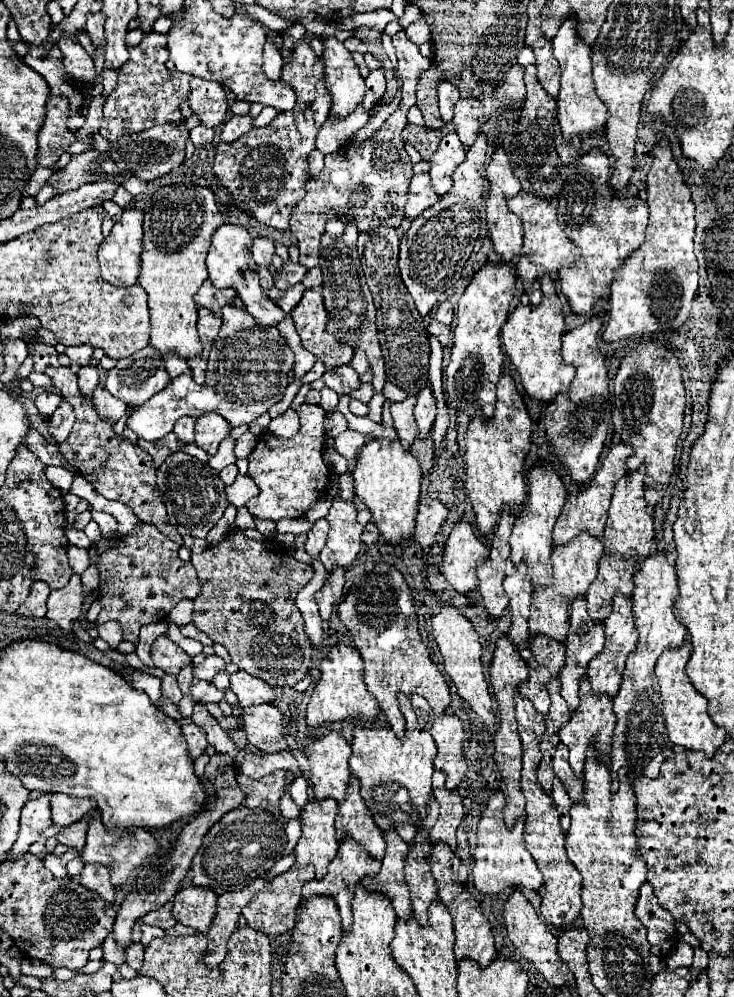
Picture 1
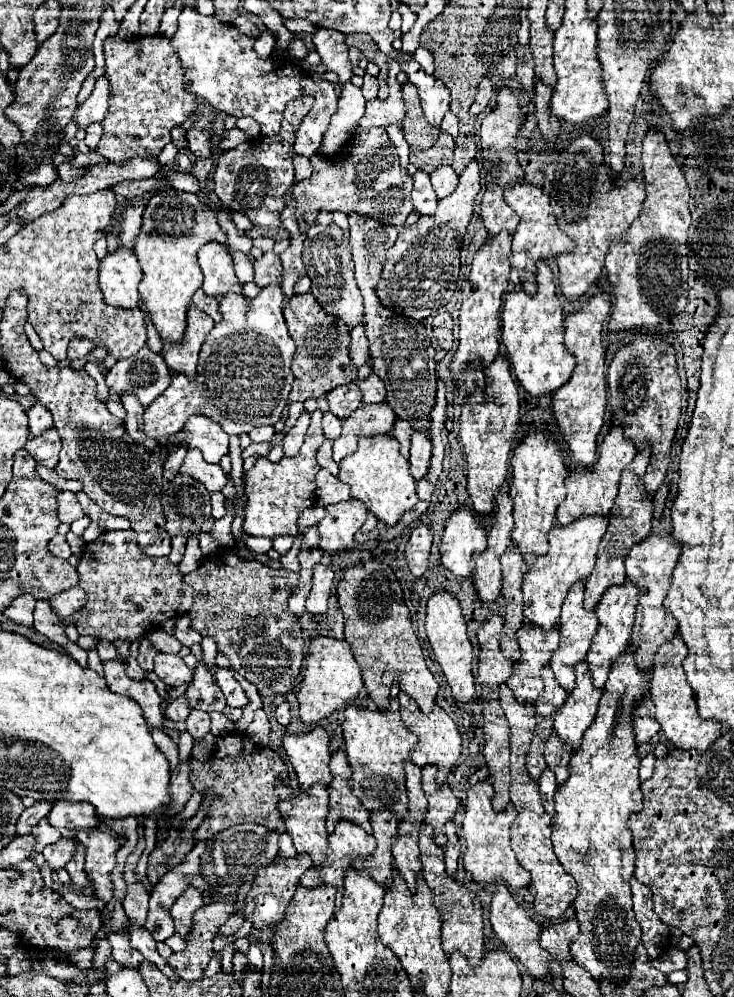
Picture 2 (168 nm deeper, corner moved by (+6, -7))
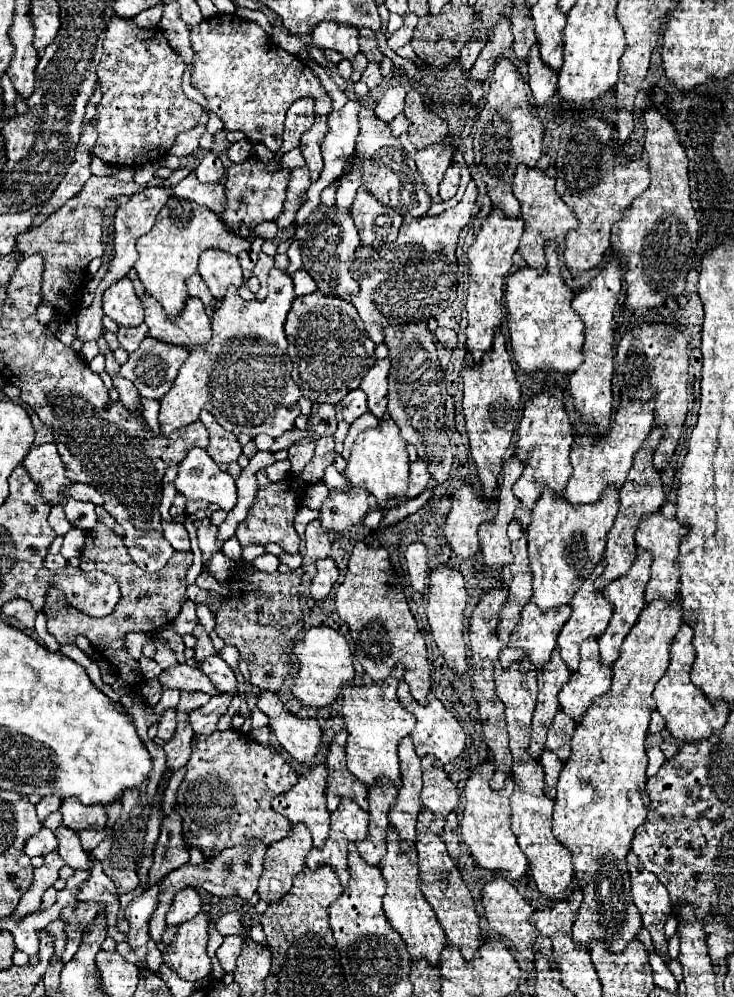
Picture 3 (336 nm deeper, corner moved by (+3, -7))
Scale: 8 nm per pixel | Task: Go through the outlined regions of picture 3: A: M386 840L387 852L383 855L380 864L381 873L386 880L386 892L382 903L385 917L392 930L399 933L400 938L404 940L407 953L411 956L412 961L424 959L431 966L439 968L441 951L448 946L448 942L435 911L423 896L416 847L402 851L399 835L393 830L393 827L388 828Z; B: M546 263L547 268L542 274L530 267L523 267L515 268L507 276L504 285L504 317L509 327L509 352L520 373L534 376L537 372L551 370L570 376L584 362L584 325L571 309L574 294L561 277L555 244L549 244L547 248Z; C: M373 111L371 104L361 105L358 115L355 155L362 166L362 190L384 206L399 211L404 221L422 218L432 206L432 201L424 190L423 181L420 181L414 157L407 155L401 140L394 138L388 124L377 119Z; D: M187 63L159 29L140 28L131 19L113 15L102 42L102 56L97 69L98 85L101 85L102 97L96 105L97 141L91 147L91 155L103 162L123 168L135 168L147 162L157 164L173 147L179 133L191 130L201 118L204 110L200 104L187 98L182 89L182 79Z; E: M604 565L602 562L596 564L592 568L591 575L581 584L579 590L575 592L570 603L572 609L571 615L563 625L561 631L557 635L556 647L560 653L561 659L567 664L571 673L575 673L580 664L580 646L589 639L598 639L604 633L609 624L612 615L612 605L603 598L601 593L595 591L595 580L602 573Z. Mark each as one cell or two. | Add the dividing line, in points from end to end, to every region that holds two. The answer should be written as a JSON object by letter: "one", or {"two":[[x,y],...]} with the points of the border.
{"A":"one","B":"one","C":"one","D":"one","E":"one"}

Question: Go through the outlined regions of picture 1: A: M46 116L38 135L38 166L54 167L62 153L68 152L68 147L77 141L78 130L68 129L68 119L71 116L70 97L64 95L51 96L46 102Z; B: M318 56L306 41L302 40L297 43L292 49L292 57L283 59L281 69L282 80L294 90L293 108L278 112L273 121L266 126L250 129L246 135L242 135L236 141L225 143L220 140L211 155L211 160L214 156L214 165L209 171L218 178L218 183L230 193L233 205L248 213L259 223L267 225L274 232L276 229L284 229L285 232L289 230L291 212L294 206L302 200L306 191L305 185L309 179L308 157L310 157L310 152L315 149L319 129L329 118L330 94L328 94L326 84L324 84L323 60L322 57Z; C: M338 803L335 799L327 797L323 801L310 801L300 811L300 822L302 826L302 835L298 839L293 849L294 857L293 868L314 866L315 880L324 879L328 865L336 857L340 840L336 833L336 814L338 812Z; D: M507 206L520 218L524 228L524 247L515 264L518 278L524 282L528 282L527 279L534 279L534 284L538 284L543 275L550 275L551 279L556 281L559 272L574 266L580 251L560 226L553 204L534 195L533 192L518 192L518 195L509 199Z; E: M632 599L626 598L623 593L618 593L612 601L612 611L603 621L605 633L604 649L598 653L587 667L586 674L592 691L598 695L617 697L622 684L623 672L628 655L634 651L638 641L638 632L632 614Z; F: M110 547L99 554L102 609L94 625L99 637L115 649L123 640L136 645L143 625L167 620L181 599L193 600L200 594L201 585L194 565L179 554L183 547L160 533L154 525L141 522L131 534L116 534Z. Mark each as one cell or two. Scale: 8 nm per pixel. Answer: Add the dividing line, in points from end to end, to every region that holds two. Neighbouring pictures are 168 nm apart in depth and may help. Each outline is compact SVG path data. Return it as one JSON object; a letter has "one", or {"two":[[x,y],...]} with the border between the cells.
{"A":"one","B":"one","C":"one","D":"one","E":"one","F":{"two":[[97,622],[115,621],[122,631],[123,639]]}}

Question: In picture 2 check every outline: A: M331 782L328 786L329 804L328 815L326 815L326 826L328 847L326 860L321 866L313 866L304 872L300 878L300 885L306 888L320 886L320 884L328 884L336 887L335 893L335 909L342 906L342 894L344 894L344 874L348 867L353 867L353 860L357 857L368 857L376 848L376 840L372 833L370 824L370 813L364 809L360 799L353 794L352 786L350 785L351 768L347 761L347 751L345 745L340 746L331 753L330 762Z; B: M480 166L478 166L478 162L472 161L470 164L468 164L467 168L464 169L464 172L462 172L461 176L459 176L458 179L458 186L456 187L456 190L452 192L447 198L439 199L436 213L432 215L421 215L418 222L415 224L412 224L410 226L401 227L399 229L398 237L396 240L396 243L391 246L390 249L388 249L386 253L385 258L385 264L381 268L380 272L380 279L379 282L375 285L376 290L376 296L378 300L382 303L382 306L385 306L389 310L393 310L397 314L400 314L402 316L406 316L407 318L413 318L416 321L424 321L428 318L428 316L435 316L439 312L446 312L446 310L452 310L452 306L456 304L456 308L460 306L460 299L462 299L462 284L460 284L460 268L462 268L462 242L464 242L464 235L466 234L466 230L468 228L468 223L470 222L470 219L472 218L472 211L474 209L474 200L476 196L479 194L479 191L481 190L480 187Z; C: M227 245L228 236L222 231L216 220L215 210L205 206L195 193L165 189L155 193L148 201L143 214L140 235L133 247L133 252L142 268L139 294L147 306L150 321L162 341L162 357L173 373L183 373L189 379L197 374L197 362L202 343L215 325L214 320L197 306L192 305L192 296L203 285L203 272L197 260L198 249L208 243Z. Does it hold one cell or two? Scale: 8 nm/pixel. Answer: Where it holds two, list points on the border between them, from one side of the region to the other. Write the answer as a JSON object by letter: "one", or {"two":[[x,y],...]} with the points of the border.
{"A":{"two":[[329,833],[344,818],[360,825],[370,833]]},"B":"one","C":{"two":[[191,304],[186,312],[183,335],[178,340],[163,341]]}}

